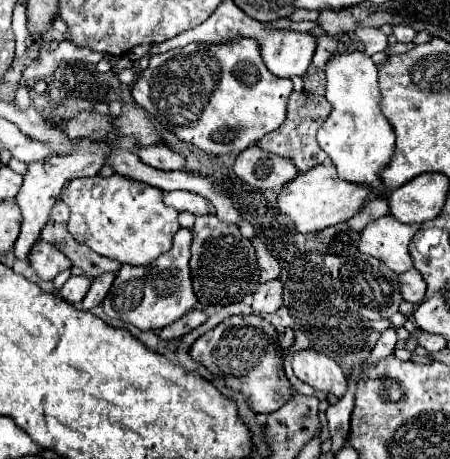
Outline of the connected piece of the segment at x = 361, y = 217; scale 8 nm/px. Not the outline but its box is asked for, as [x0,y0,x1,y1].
[346,197,388,231]

